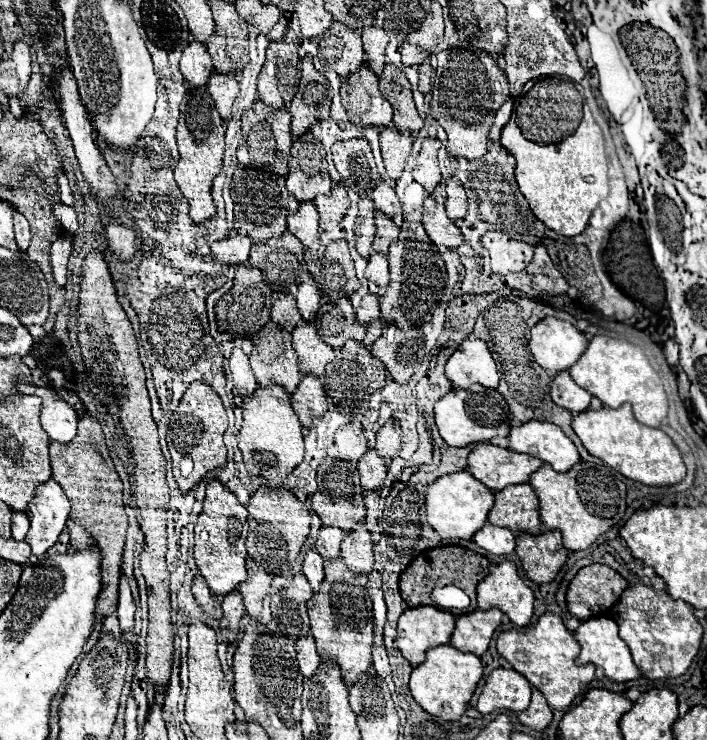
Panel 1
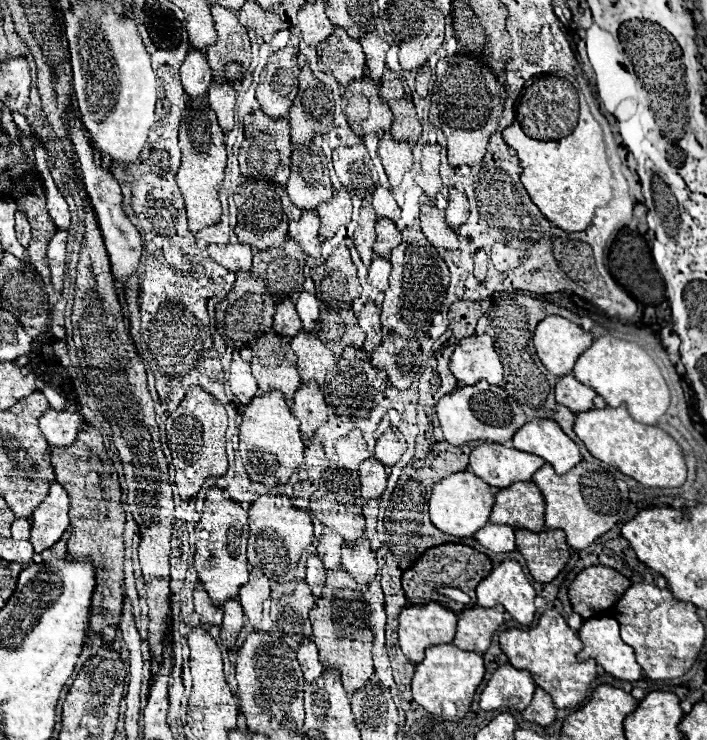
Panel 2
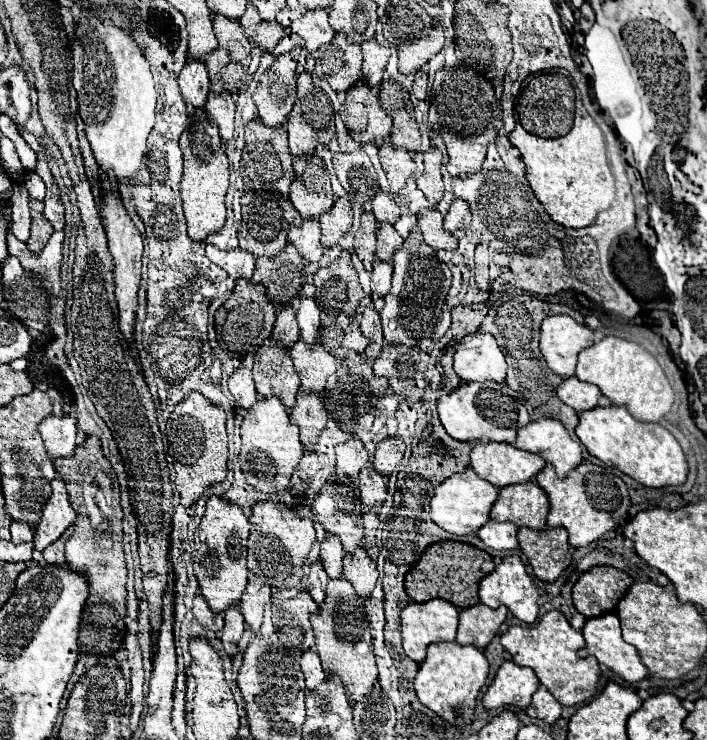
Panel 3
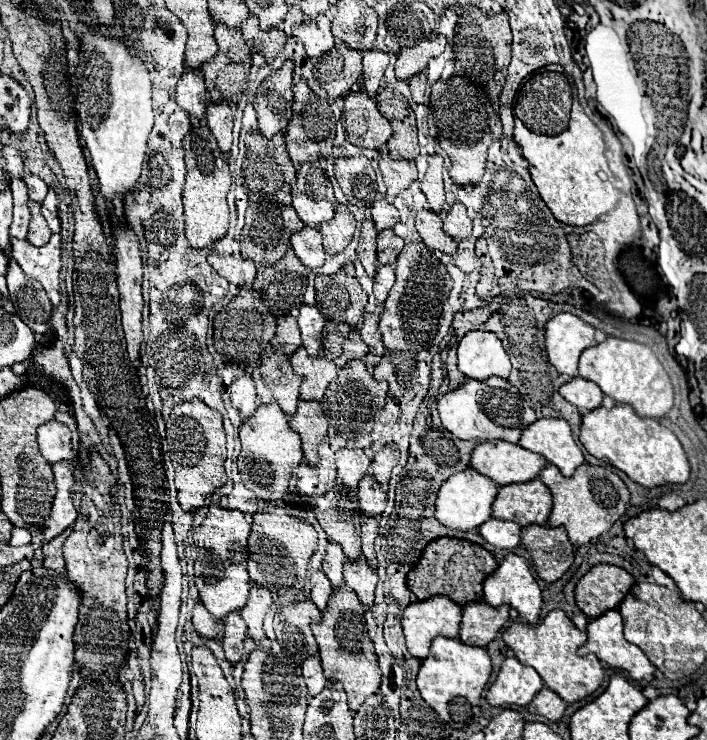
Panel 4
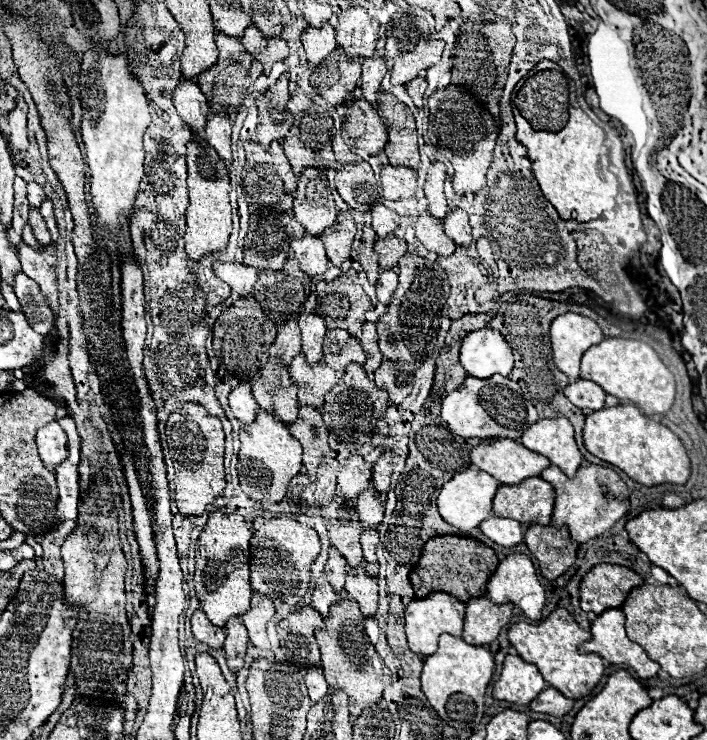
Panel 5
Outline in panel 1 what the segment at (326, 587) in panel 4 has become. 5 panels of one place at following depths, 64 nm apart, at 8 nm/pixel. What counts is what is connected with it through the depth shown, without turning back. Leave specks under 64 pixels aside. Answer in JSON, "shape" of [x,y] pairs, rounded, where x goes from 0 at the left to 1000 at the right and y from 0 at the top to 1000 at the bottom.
{"shape":[[[441,741],[433,746],[433,754],[430,754],[430,762],[427,762],[427,773],[430,778],[436,781],[438,792],[444,800],[453,797],[453,789],[458,784],[458,765],[455,765],[455,751]]]}

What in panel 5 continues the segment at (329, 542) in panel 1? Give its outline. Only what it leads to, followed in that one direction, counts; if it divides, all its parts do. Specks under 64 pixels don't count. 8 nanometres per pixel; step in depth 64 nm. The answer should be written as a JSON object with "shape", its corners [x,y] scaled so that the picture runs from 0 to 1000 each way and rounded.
{"shape":[[[467,741],[464,749],[467,751],[464,751],[464,759],[458,765],[461,768],[461,781],[475,800],[484,800],[487,797],[487,784],[489,784],[489,757],[475,741]]]}

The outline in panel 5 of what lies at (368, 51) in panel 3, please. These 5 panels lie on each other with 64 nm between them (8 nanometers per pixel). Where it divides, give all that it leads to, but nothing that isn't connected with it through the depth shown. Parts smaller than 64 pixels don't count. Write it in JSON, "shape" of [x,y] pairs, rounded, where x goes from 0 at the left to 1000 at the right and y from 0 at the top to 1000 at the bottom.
{"shape":[[[518,78],[512,81],[512,132],[518,132],[526,146],[532,146],[532,127],[537,122],[537,111],[546,100],[546,84],[540,78]]]}

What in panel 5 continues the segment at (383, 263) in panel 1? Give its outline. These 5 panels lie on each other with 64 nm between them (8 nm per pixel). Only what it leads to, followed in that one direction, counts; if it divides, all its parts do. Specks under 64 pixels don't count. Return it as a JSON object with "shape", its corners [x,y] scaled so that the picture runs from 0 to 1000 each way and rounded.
{"shape":[[[537,365],[535,381],[532,381],[532,397],[535,405],[540,411],[549,414],[549,405],[554,403],[554,395],[560,395],[560,384],[563,384],[563,370],[554,365]]]}

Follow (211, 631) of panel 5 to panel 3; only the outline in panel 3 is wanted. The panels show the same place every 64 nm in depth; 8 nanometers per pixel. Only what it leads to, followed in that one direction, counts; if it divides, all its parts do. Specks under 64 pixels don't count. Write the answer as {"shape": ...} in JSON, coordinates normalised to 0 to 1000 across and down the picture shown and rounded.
{"shape":[[[277,803],[272,827],[274,827],[274,835],[277,835],[291,851],[300,851],[300,854],[311,854],[311,851],[314,851],[314,846],[317,846],[317,835],[314,835],[314,830],[300,827],[300,824],[294,822],[294,816],[289,814],[286,803]]]}

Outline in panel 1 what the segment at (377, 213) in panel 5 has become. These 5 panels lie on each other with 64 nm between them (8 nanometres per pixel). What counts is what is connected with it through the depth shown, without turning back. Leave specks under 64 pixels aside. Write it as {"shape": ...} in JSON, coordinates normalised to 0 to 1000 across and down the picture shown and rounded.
{"shape":[[[537,246],[532,254],[529,254],[529,262],[526,262],[526,273],[532,276],[532,284],[537,284],[540,289],[557,295],[563,292],[569,284],[566,284],[566,273],[554,257],[552,249],[546,246]]]}

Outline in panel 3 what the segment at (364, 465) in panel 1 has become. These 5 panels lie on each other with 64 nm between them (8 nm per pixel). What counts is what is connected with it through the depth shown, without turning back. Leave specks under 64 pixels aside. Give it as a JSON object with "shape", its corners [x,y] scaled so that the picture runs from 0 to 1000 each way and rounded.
{"shape":[[[515,632],[506,643],[509,651],[509,676],[518,686],[540,686],[546,673],[546,646],[537,643],[529,632]]]}

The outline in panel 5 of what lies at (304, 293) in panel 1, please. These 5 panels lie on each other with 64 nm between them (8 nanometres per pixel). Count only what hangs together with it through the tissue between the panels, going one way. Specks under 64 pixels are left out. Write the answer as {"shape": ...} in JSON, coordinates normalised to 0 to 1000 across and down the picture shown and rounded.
{"shape":[[[427,422],[421,430],[424,454],[427,454],[427,476],[436,492],[450,492],[458,484],[458,459],[461,459],[461,438],[450,424]]]}

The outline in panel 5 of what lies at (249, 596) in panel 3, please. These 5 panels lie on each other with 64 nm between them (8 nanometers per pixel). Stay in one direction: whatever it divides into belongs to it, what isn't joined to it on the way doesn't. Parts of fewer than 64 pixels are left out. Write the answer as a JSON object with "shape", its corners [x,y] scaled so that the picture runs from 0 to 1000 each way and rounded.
{"shape":[[[362,803],[356,805],[356,819],[354,827],[342,832],[345,846],[351,849],[354,857],[354,870],[368,876],[368,878],[382,878],[382,868],[379,868],[379,854],[376,854],[376,843],[388,835],[390,824],[385,811],[379,811],[379,805]]]}

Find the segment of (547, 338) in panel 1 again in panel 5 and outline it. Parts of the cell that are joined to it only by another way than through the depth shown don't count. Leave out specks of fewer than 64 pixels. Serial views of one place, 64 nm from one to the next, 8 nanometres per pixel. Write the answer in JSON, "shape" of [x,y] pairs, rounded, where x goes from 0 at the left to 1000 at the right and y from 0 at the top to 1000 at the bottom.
{"shape":[[[801,422],[784,430],[778,441],[784,489],[789,500],[806,511],[820,511],[820,486],[826,476],[851,459],[851,443],[823,424]]]}

